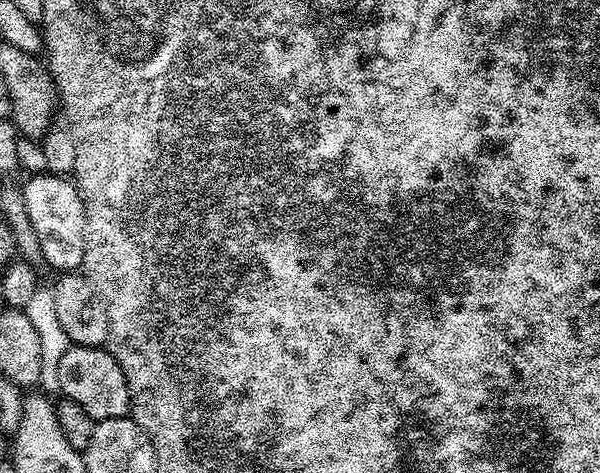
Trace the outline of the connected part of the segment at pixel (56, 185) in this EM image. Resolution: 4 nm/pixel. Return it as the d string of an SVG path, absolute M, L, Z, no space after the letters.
M48 171L32 174L28 180L23 185L27 215L31 227L35 227L45 265L61 273L80 270L85 254L85 208L76 184L68 176Z

